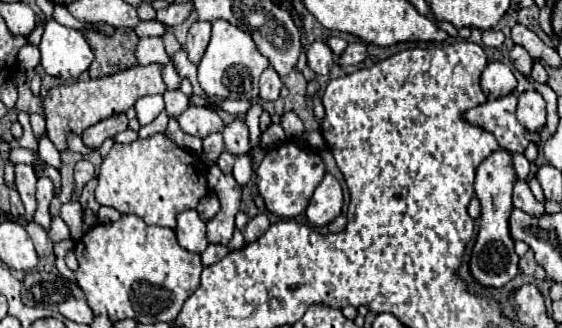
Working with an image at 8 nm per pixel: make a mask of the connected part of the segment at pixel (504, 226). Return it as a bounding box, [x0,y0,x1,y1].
[471,150,519,288]

